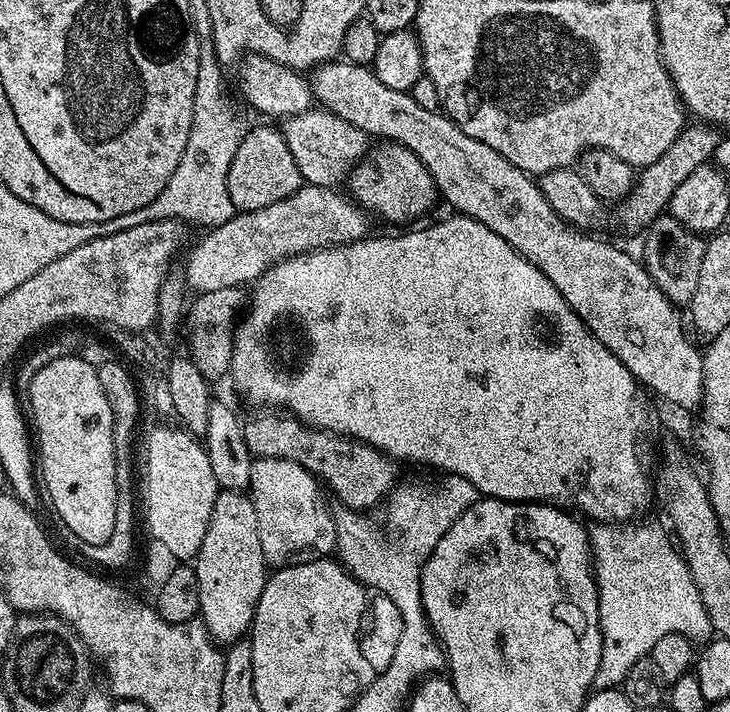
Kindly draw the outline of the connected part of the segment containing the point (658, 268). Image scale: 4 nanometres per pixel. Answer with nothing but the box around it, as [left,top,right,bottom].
[642,214,705,305]

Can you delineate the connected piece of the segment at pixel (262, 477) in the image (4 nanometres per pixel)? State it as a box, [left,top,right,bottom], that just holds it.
[247,458,336,566]

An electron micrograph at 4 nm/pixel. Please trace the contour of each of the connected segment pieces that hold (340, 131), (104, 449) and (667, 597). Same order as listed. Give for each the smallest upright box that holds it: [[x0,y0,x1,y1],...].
[[283,106,370,188],[27,355,118,544],[590,522,713,689]]

